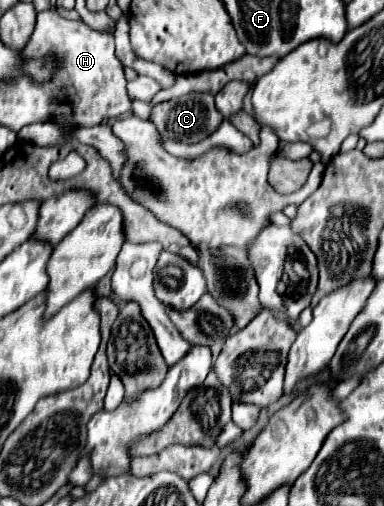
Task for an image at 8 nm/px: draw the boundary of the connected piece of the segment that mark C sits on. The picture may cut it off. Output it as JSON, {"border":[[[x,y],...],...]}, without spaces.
{"border":[[[188,93],[184,97],[170,99],[170,101],[164,101],[156,107],[152,107],[150,121],[156,125],[156,129],[164,137],[168,137],[172,141],[196,143],[196,141],[202,141],[204,137],[212,135],[218,129],[218,125],[222,123],[222,113],[216,109],[214,97],[210,93]]]}

